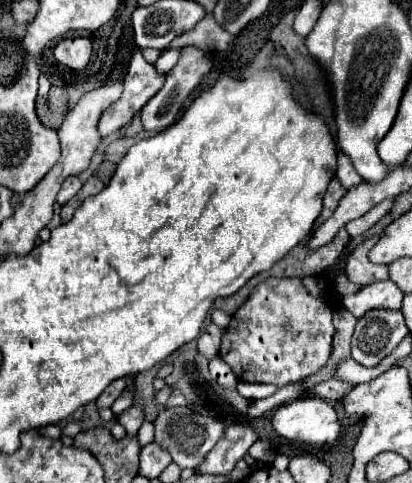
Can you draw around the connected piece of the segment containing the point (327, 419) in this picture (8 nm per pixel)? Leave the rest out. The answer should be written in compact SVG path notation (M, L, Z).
M313 396L279 406L273 414L273 428L283 438L313 446L331 446L341 434L341 424L331 404Z

